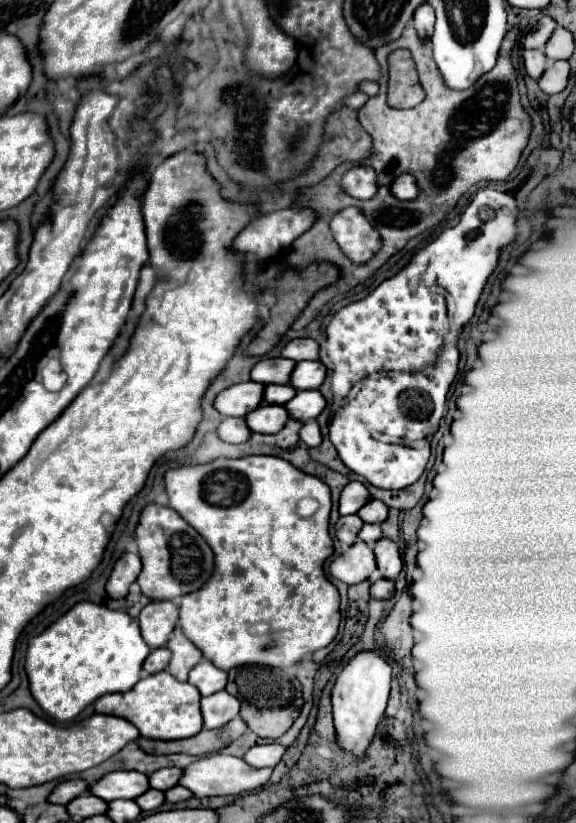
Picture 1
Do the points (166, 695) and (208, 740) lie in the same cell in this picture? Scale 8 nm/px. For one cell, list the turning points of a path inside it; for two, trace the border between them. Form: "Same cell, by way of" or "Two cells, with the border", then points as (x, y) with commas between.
Two cells, with the border (141, 736), (145, 737), (146, 739), (162, 741), (187, 739), (188, 737), (194, 737), (194, 735), (197, 735), (204, 728)

